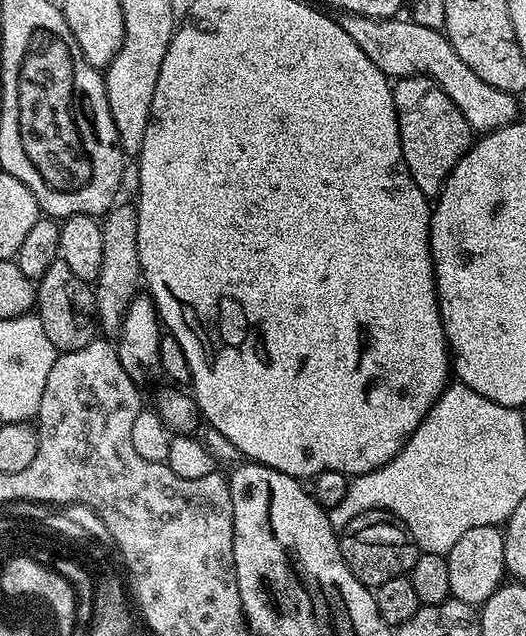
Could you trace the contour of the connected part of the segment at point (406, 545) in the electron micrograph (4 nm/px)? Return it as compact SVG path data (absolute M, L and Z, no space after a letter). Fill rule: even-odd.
M368 511L340 528L341 556L351 573L367 588L376 589L391 577L408 575L415 565L419 548L409 532L387 511Z

